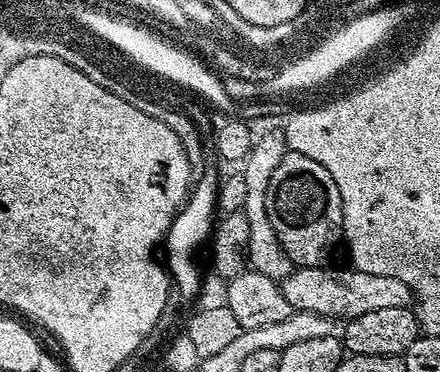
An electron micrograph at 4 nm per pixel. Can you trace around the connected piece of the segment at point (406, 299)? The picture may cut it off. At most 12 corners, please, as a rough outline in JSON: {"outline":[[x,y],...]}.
{"outline":[[296,267],[279,287],[290,309],[350,319],[405,307],[403,280]]}

